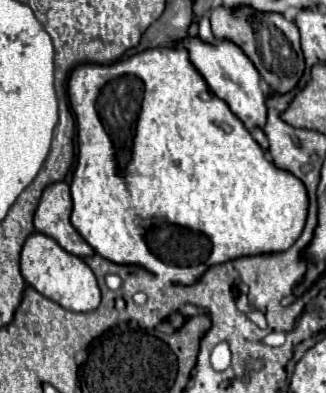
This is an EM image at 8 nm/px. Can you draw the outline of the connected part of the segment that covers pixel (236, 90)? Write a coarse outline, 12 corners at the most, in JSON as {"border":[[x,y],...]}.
{"border":[[236,44],[178,46],[248,130],[266,124],[260,74]]}

